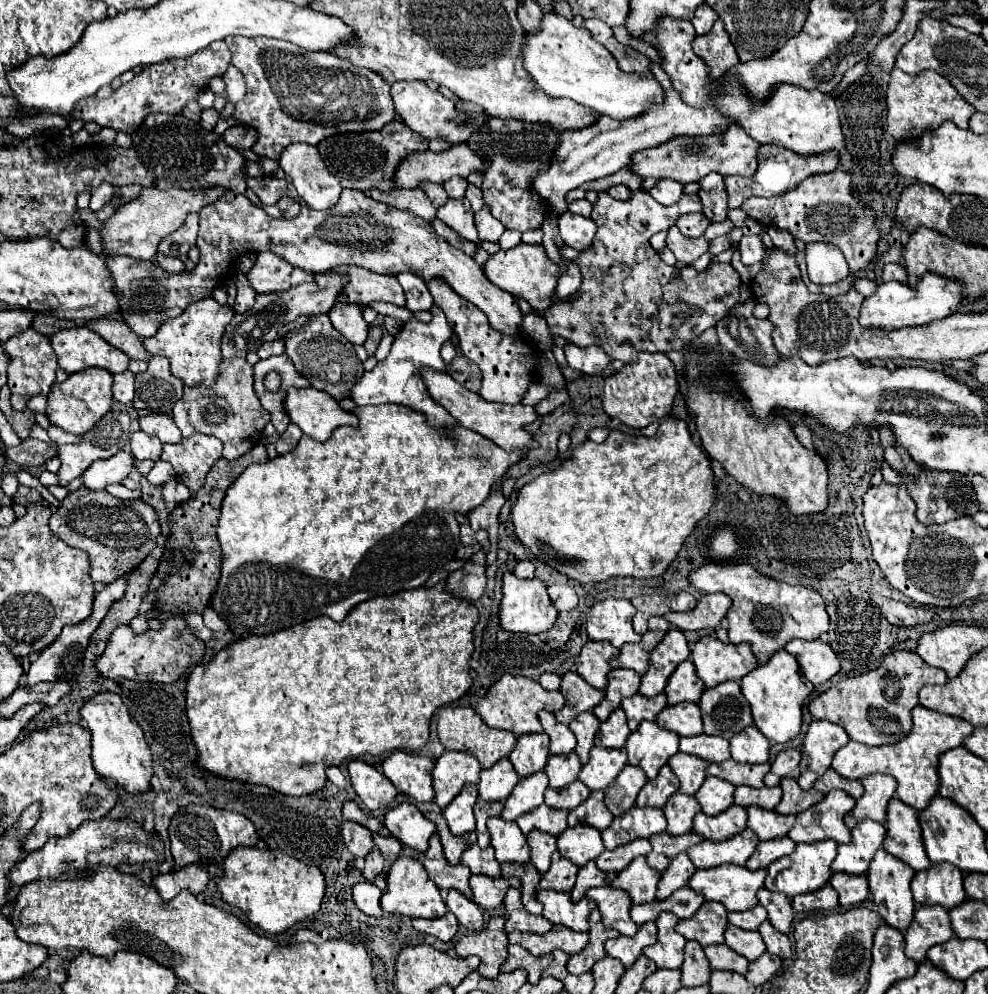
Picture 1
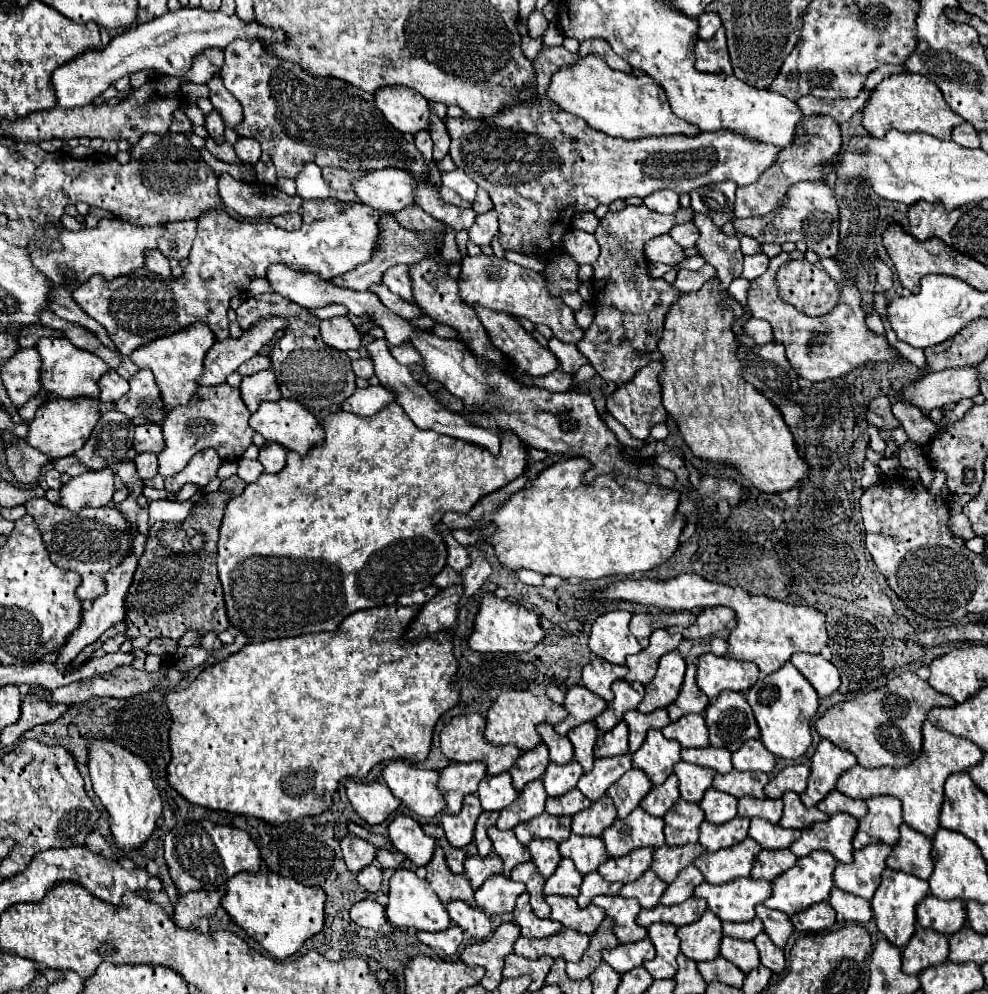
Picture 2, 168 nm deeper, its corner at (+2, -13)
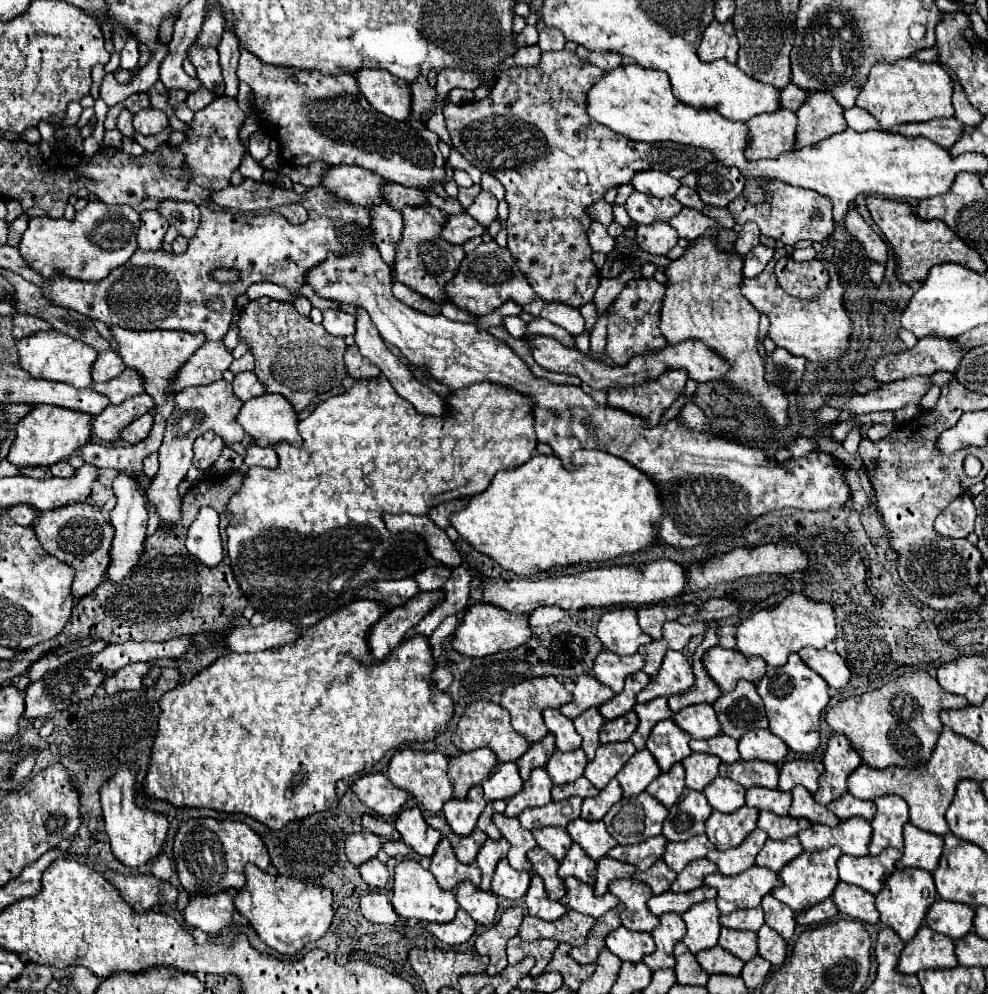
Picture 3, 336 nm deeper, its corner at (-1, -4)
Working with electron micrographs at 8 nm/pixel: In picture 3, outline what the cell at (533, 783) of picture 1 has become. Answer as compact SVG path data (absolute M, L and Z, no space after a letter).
M543 767L533 769L531 779L525 781L523 789L507 801L505 815L517 817L521 811L525 811L529 807L543 807L543 805L551 803L551 787L553 787L553 783L551 783L547 771Z

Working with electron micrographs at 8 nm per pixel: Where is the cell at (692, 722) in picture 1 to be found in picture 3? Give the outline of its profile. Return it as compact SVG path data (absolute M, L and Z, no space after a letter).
M699 703L681 709L671 717L683 731L687 731L693 739L707 739L721 733L719 719L709 703Z

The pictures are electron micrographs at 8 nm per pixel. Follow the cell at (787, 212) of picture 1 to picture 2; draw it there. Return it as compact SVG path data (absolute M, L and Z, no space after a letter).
M798 182L788 190L788 196L782 202L782 208L772 212L770 216L748 217L738 220L734 218L736 232L756 238L760 244L764 242L798 242L802 240L808 250L814 250L820 258L836 258L838 256L838 226L840 212L834 198L834 188L826 182Z

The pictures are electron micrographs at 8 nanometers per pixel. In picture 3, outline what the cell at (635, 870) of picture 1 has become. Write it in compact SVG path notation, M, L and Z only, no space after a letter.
M659 859L659 861L657 861L655 865L651 865L647 871L637 871L633 877L639 879L639 881L643 881L643 883L647 883L647 885L653 889L653 895L661 895L661 893L669 891L669 887L671 887L671 883L675 881L677 873L671 871L671 869Z

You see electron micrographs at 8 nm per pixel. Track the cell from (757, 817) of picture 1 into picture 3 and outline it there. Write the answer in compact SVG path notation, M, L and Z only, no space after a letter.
M761 811L757 827L767 831L771 839L787 839L791 835L799 833L799 823L793 817L779 817L771 811Z

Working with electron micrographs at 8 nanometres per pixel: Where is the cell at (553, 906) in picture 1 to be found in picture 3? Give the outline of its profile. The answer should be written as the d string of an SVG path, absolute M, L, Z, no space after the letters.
M567 877L565 885L567 885L567 895L561 899L561 903L573 911L579 911L579 913L585 913L597 919L609 909L619 905L619 899L615 895L605 893L597 897L593 893L593 885L587 885L575 877Z

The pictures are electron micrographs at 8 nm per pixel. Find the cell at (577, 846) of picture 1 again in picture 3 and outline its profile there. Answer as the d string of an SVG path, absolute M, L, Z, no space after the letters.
M575 819L571 825L567 825L567 831L575 843L579 843L585 853L591 859L601 859L607 855L609 849L617 845L617 841L607 835L605 823L603 821L585 821L585 819Z

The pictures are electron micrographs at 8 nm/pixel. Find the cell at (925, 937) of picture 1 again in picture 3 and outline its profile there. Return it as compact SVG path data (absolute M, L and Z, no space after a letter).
M921 927L917 935L905 943L899 971L913 975L921 969L951 969L955 965L957 959L953 939L939 935L929 927Z

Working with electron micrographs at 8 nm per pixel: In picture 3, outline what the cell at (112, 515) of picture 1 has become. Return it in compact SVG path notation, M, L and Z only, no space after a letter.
M77 503L53 511L37 511L39 519L35 521L33 529L43 545L43 549L57 557L61 563L67 563L75 569L75 579L73 579L73 597L83 597L91 593L95 587L99 587L105 581L105 573L109 567L109 549L111 549L111 539L113 539L113 525L105 521L101 515L101 507L97 505L87 505L87 503Z

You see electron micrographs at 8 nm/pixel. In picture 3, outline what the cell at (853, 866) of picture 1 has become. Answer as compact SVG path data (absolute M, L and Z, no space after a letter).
M883 849L881 855L871 857L851 857L851 855L841 855L839 859L839 877L843 883L857 885L873 895L881 891L885 885L887 877L895 871L895 863L899 861L901 851L897 849Z

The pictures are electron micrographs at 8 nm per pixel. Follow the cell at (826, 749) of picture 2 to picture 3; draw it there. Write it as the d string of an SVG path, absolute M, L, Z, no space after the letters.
M835 733L829 739L827 751L823 755L825 773L821 775L819 791L813 795L819 805L829 805L831 801L839 799L843 793L847 793L847 777L851 771L855 771L861 763L861 757L851 747L851 741L847 737Z

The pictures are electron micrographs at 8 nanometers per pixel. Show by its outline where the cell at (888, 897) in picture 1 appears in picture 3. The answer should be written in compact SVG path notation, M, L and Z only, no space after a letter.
M901 869L901 871L895 871L879 891L877 911L881 913L883 925L891 927L903 941L909 941L921 927L927 915L927 909L935 903L935 899L937 899L937 893L935 893L935 883L931 881L931 873L923 869Z

